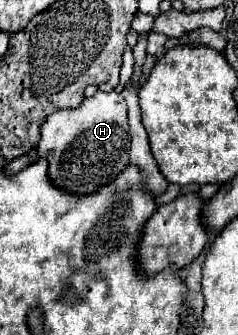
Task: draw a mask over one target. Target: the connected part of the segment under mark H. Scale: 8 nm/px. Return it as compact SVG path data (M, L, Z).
M97 90L97 94L93 98L85 98L81 106L53 112L45 120L41 126L37 158L49 160L49 176L53 184L67 188L69 192L85 194L113 180L129 164L129 146L131 134L123 96L117 90Z

